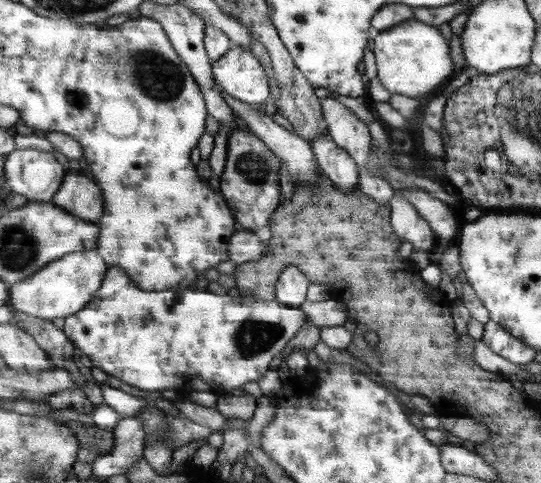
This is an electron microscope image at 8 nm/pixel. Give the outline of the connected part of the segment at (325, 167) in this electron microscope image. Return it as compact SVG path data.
M329 132L311 141L317 165L323 174L343 192L354 192L359 183L359 167L354 158L333 142Z

